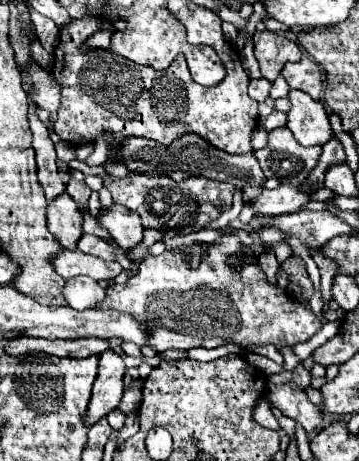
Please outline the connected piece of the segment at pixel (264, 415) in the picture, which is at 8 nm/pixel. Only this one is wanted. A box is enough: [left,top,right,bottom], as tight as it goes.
[254,397,280,431]

